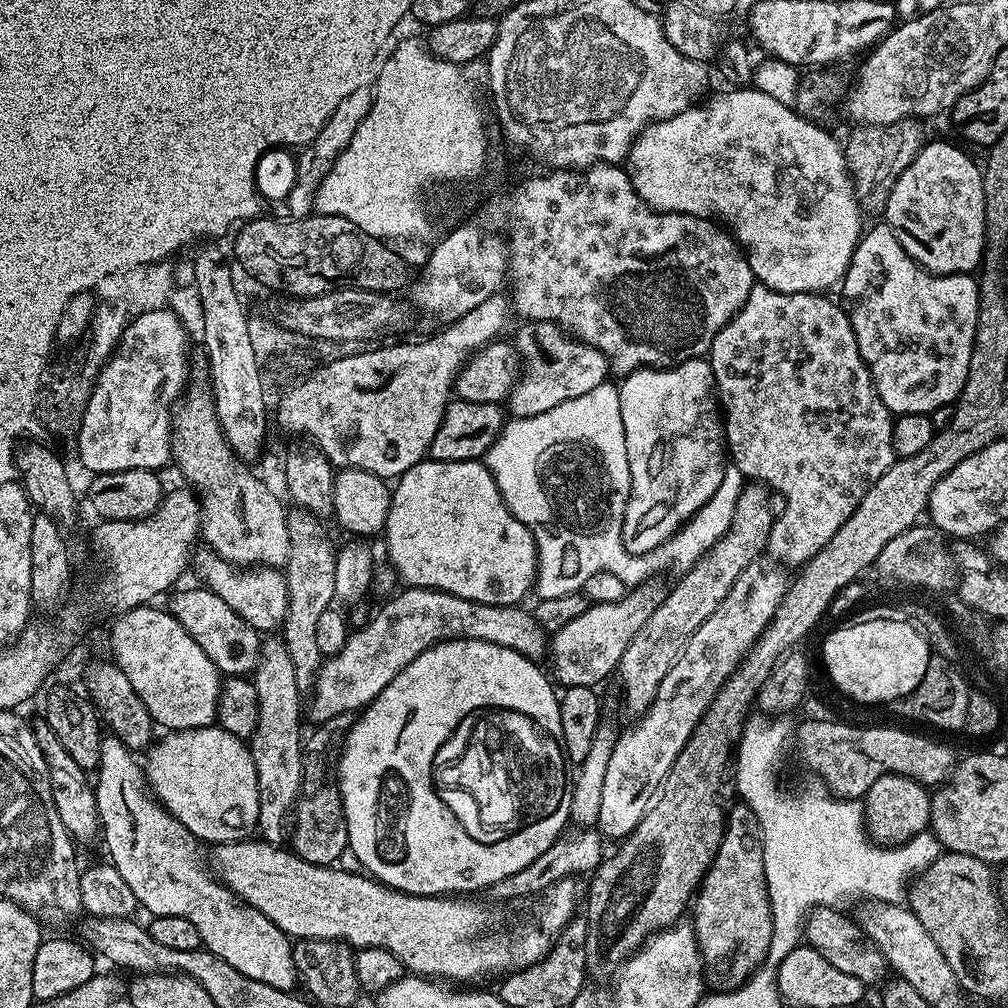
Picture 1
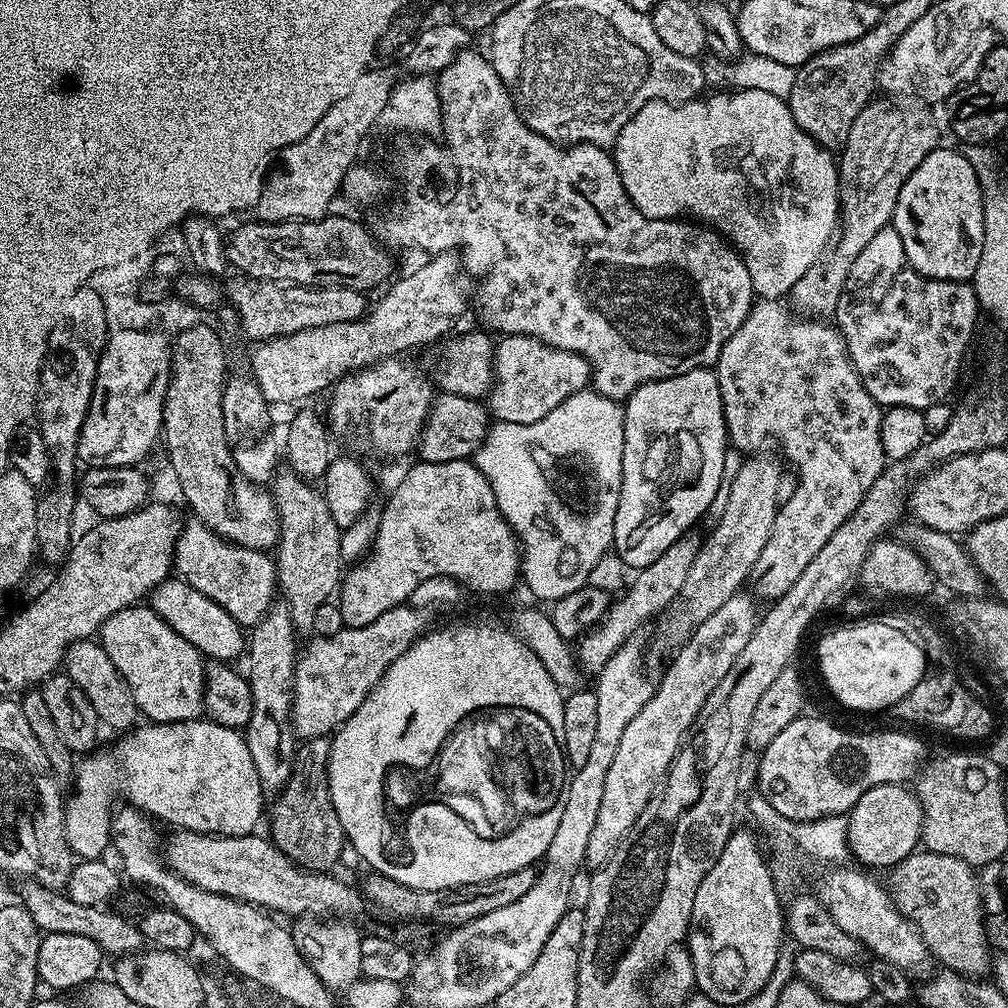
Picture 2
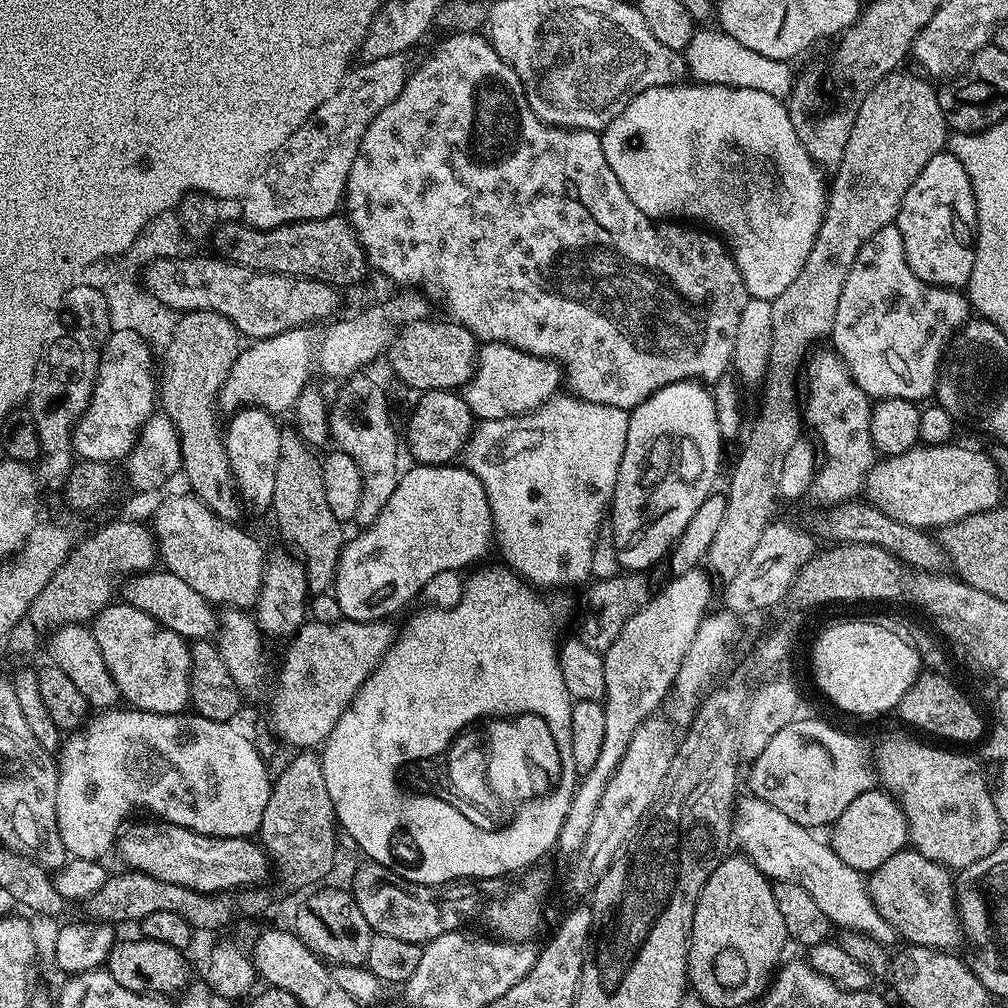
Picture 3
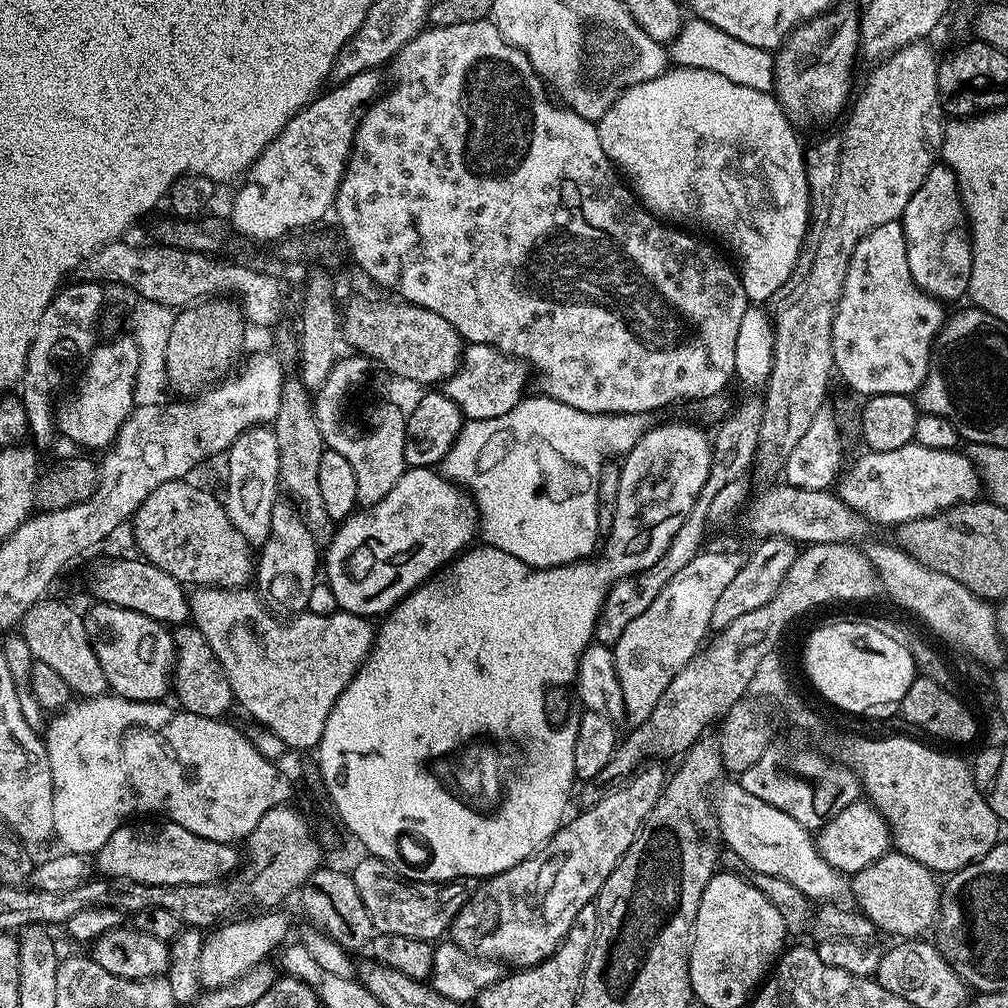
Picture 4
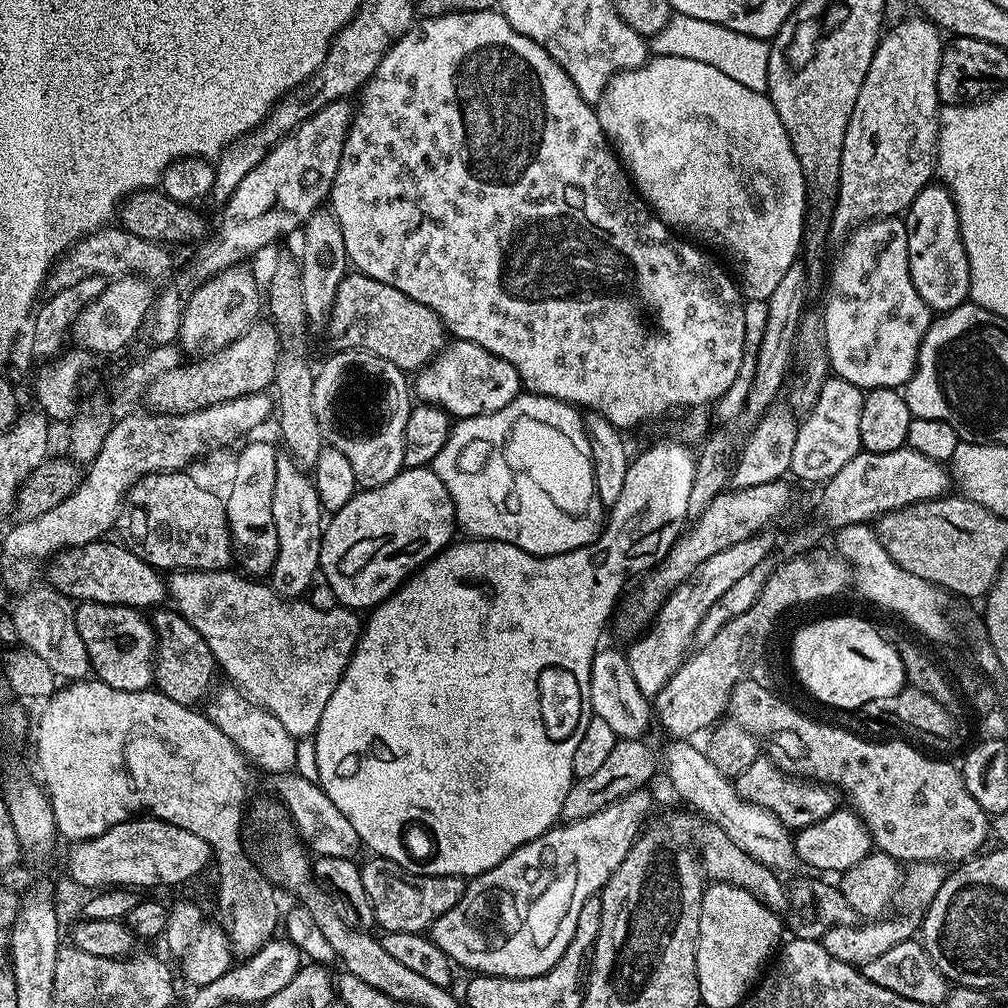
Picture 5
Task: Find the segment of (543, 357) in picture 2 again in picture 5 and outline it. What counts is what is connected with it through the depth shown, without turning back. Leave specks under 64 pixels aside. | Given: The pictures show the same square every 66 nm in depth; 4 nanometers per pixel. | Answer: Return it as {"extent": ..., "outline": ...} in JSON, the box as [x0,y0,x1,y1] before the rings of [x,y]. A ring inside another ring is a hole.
{"extent":[414,339,521,420],"outline":[[[453,339],[425,368],[414,376],[414,392],[426,404],[437,404],[449,416],[465,420],[471,416],[489,416],[521,395],[518,370],[502,358],[482,350],[474,342]]]}

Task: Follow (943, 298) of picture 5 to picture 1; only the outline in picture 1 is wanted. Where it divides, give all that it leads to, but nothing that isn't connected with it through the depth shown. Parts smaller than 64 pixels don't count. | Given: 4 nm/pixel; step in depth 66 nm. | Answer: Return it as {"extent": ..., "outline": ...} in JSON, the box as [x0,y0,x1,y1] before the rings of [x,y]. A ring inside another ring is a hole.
{"extent":[882,140,986,276],"outline":[[[936,140],[933,144],[932,141],[925,143],[919,154],[914,158],[914,162],[910,162],[910,166],[906,166],[906,170],[902,170],[902,178],[898,178],[898,182],[894,182],[894,186],[890,190],[890,198],[886,202],[882,216],[894,230],[894,238],[898,238],[898,242],[902,242],[906,254],[910,254],[910,258],[918,261],[927,272],[937,272],[940,276],[962,274],[963,272],[972,274],[981,267],[986,247],[984,243],[984,173],[981,165],[979,163],[975,164],[962,149],[955,148],[954,145],[947,144],[944,140]]]}

